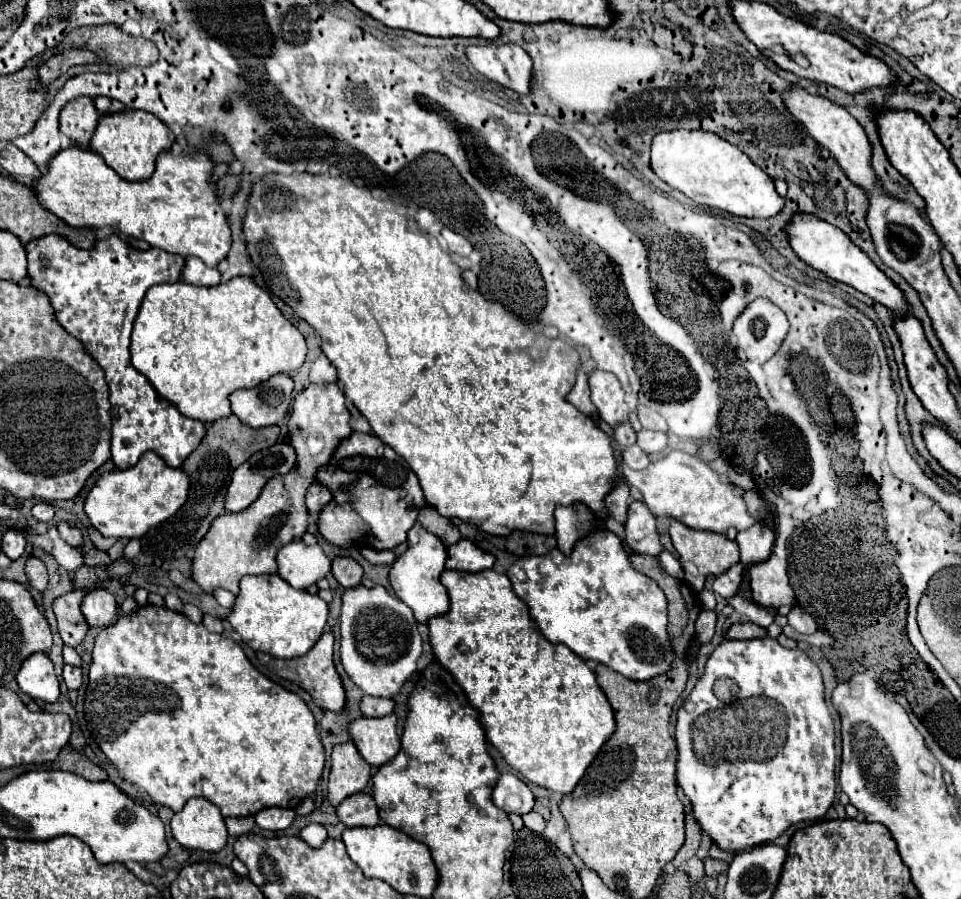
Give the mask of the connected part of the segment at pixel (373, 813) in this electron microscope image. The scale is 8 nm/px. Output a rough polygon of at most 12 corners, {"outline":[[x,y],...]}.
{"outline":[[359,792],[337,806],[345,826],[381,822],[373,796]]}

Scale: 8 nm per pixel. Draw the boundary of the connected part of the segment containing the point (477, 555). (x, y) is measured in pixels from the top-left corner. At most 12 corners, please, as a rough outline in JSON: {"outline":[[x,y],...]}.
{"outline":[[471,540],[447,548],[451,570],[493,568],[495,556]]}

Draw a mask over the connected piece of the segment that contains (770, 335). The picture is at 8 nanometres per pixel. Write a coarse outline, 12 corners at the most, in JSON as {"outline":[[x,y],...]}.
{"outline":[[767,298],[753,300],[733,324],[749,360],[781,348],[789,320]]}

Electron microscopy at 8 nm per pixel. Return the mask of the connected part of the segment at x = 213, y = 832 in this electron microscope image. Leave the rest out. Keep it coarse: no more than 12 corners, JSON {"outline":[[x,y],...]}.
{"outline":[[191,798],[171,818],[185,848],[217,852],[227,828],[217,806]]}

